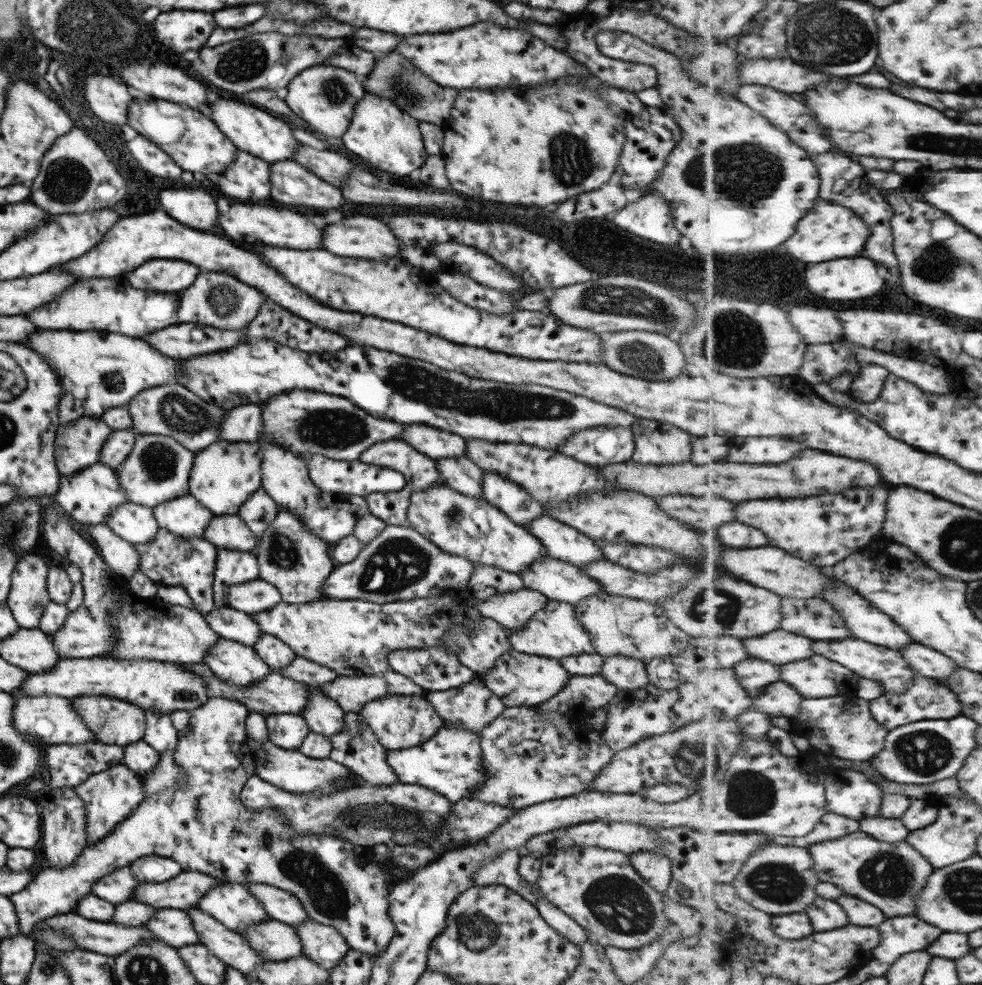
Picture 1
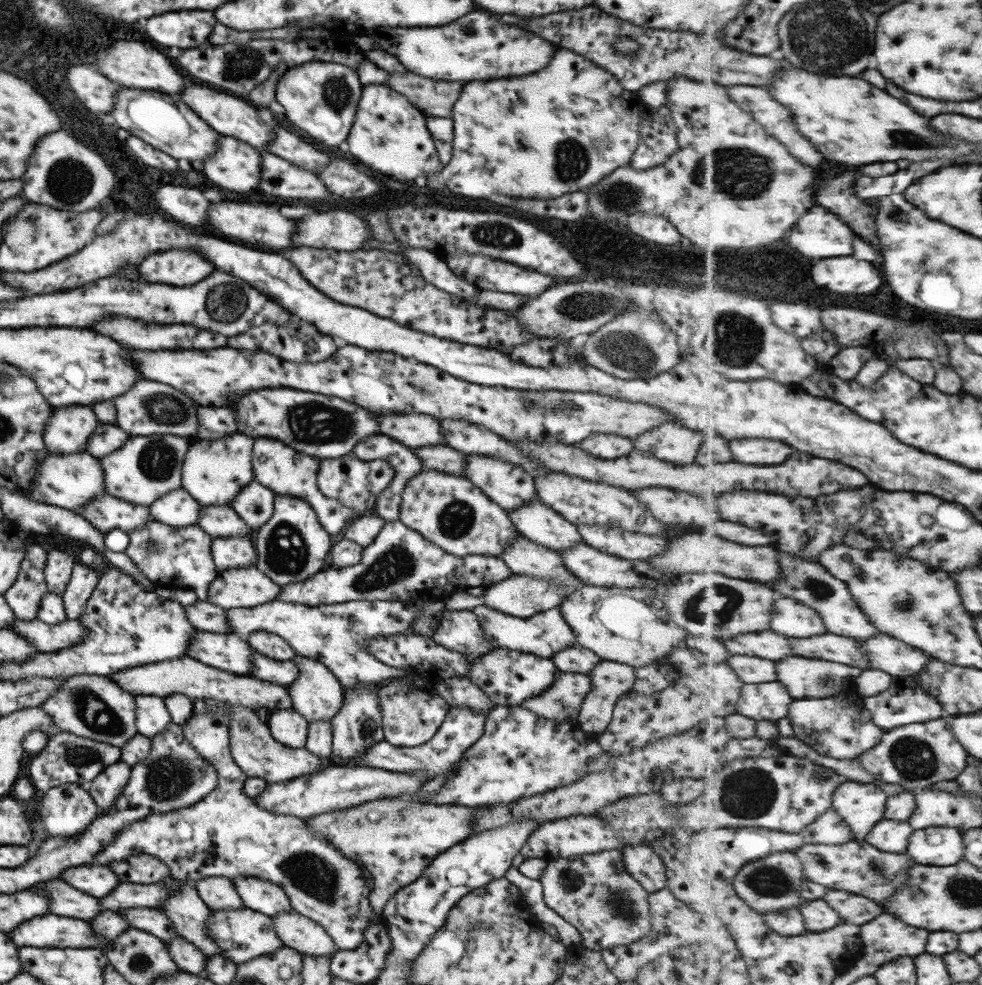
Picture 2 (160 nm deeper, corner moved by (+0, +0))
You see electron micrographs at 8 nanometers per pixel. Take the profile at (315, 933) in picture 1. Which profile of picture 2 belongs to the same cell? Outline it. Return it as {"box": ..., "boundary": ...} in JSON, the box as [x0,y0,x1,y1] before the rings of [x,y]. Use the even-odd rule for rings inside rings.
{"box":[270,909,339,956],"boundary":[[[291,909],[270,918],[272,931],[287,948],[309,956],[333,956],[339,948],[310,918]]]}

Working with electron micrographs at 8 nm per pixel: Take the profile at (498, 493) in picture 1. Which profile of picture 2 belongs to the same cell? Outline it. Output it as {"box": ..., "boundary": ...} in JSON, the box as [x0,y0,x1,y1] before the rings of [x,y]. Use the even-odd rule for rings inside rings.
{"box":[464,455,537,511],"boundary":[[[464,455],[464,477],[504,511],[522,507],[530,500],[537,499],[532,476],[529,476],[524,468],[497,457]]]}

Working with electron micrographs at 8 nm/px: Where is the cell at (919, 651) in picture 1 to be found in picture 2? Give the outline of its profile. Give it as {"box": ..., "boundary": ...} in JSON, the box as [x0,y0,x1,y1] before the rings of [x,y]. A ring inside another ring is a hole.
{"box":[860,633,932,679],"boundary":[[[879,633],[879,636],[860,641],[870,660],[870,668],[892,674],[896,679],[908,679],[919,674],[932,657],[898,638]]]}

